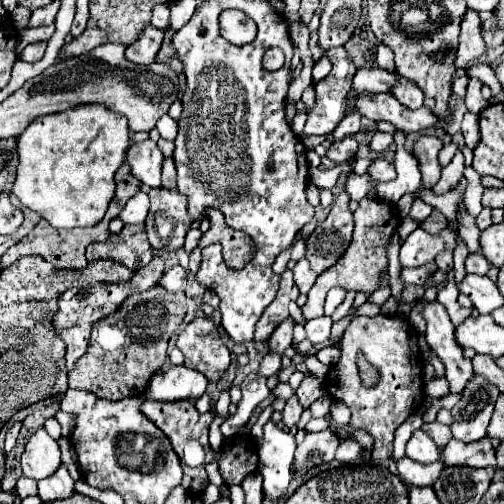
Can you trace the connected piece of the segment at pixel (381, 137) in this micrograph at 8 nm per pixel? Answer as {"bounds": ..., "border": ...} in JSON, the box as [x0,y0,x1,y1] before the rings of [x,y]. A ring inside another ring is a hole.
{"bounds":[369,131,393,153],"border":[[[376,131],[369,146],[371,149],[382,153],[388,149],[393,142],[392,134]]]}

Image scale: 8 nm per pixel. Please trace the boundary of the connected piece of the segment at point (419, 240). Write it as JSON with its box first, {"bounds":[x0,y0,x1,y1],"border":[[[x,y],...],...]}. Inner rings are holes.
{"bounds":[400,225,456,267],"border":[[[450,225],[438,235],[426,233],[424,229],[414,229],[400,247],[402,267],[420,267],[432,263],[438,253],[456,249],[456,229]]]}

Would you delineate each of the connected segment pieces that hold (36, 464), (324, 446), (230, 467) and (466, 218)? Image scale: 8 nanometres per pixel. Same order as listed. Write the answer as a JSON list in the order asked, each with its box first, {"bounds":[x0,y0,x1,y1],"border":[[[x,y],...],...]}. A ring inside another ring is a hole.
[{"bounds":[22,429,60,481],"border":[[[38,429],[22,453],[22,471],[36,481],[52,475],[60,465],[60,447],[44,429]]]},{"bounds":[292,431,340,475],"border":[[[330,431],[322,433],[306,433],[304,441],[296,447],[296,455],[292,461],[292,473],[304,475],[312,467],[322,463],[330,463],[334,459],[334,451],[340,445],[338,437]]]},{"bounds":[218,437,258,483],"border":[[[250,437],[234,439],[234,445],[228,451],[222,451],[218,457],[222,479],[232,483],[242,483],[242,479],[256,471],[258,467],[258,455],[256,455],[256,443]]]},{"bounds":[458,213,480,253],"border":[[[462,213],[462,221],[460,221],[460,229],[458,229],[458,233],[460,233],[460,239],[464,241],[464,245],[468,247],[470,253],[480,251],[480,243],[478,243],[478,241],[480,241],[480,229],[476,227],[474,217]]]}]

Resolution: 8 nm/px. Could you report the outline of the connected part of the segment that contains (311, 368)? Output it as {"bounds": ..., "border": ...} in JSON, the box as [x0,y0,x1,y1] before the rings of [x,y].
{"bounds":[304,356,329,379],"border":[[[306,356],[304,363],[306,364],[308,372],[311,375],[315,375],[314,377],[325,379],[326,375],[328,375],[329,367],[318,361],[315,356]]]}

